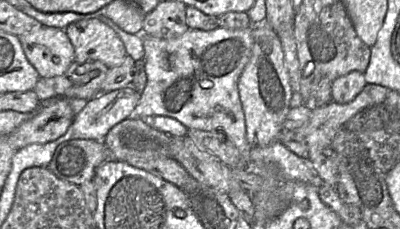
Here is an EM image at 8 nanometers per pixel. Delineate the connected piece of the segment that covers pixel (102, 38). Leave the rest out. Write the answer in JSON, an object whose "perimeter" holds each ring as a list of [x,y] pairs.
{"perimeter":[[[99,18],[69,24],[65,32],[75,51],[75,62],[100,61],[109,69],[120,66],[127,52],[117,33]]]}

